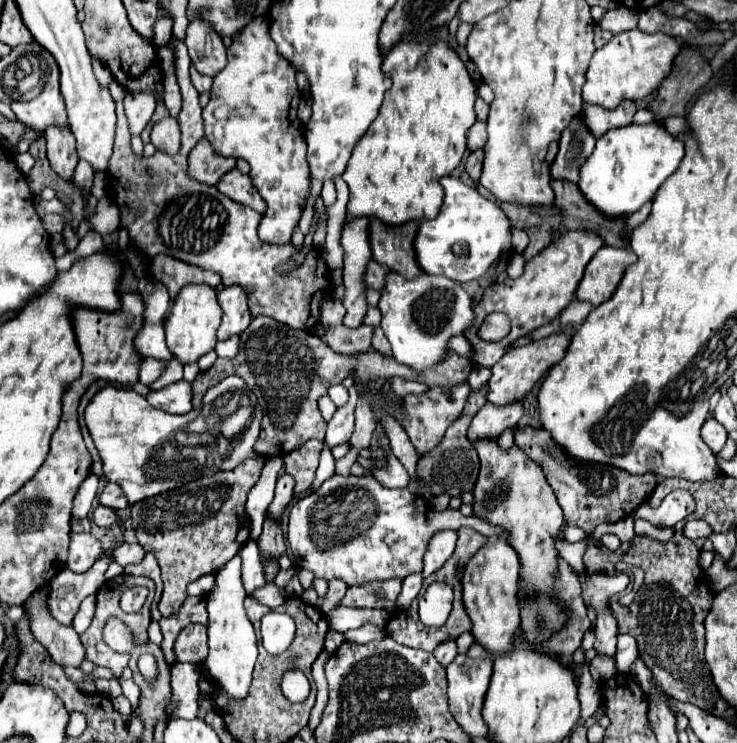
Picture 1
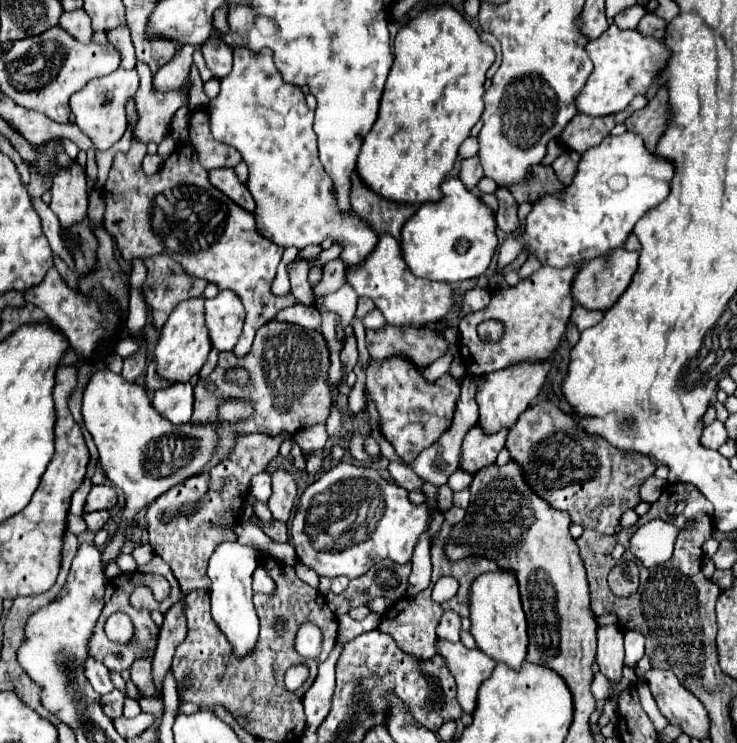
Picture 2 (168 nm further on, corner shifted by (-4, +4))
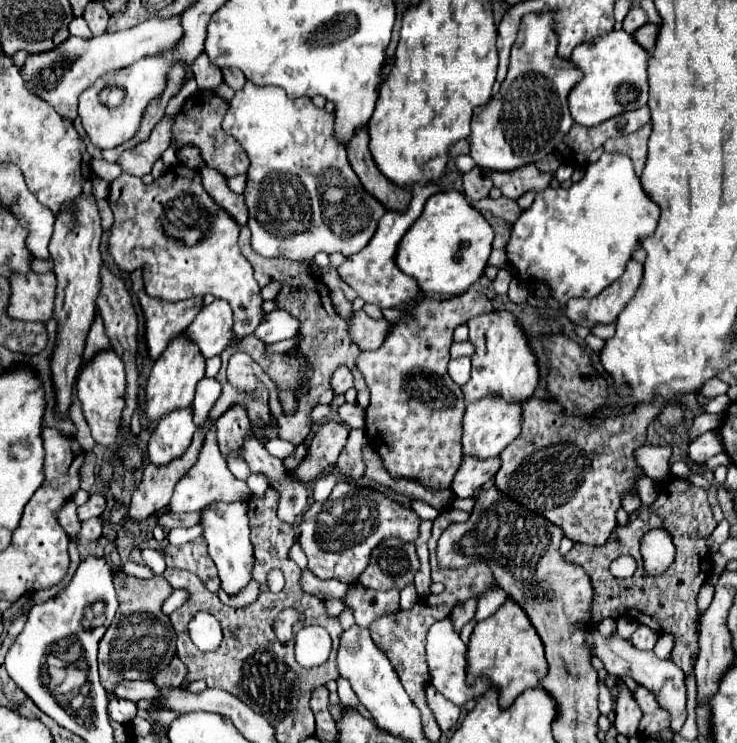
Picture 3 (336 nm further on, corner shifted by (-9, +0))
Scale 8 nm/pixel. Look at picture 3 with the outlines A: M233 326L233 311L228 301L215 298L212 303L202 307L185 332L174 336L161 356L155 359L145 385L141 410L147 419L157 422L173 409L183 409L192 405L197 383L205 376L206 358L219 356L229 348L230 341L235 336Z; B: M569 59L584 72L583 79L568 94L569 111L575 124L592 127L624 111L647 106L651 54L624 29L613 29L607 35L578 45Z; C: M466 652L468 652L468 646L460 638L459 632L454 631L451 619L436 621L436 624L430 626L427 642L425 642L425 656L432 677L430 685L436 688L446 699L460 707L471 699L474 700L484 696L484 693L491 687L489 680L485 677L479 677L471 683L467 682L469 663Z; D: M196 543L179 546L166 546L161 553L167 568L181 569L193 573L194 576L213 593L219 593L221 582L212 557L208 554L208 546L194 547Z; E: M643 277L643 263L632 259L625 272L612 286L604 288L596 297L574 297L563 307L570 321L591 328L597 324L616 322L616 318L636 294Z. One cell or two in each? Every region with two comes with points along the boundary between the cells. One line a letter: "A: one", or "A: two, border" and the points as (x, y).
A: two, border (185, 332), (196, 345), (205, 358)
B: one
C: one
D: one
E: one

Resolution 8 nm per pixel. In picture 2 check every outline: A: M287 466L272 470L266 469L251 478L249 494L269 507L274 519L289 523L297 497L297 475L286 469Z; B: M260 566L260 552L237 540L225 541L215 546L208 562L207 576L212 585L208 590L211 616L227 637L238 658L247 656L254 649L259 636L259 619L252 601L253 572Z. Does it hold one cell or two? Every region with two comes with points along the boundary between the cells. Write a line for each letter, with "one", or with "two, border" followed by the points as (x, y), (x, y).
A: two, border (269, 470), (271, 492), (266, 504)
B: one

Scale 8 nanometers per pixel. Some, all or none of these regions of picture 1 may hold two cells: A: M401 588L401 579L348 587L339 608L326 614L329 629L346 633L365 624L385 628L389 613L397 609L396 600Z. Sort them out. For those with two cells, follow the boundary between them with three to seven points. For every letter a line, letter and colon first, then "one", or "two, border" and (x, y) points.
A: two, border (340, 606), (376, 607), (389, 612)

